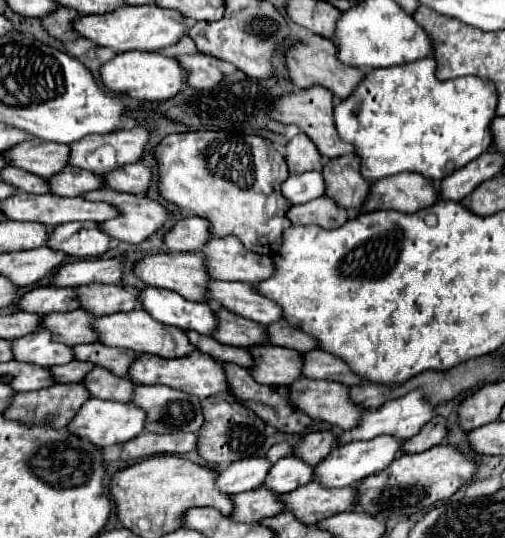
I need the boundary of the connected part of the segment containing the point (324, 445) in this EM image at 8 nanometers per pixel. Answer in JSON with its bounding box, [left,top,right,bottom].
[292,432,336,466]

